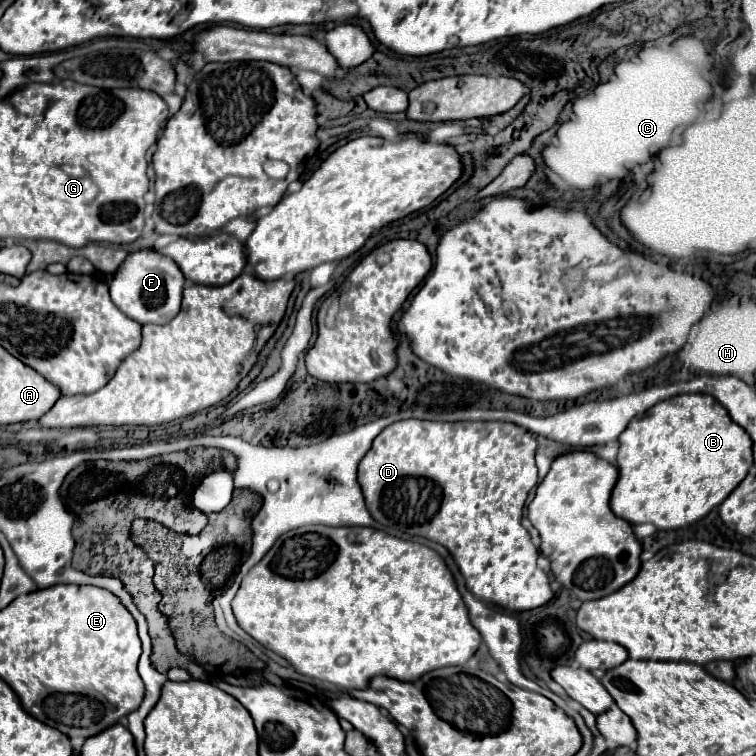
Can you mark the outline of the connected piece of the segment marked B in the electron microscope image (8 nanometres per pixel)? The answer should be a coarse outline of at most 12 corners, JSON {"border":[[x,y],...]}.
{"border":[[712,395],[620,435],[610,507],[638,539],[704,519],[752,441]]}

